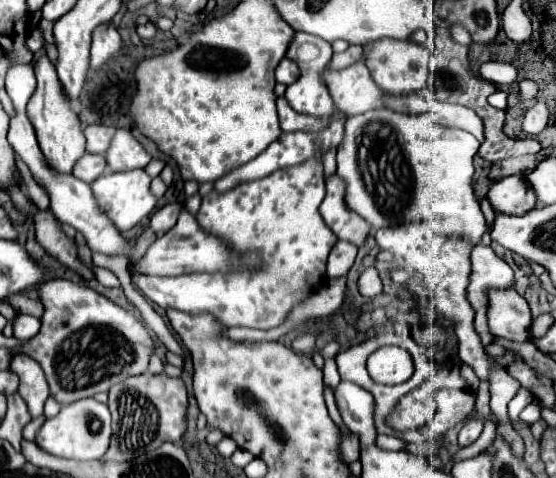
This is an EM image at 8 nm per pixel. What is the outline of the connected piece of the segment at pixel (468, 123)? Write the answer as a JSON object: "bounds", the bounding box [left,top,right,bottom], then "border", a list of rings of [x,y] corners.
{"bounds":[438,104,484,142],"border":[[[440,104],[438,122],[448,128],[460,128],[470,132],[478,142],[484,142],[484,124],[476,112],[456,104]]]}

